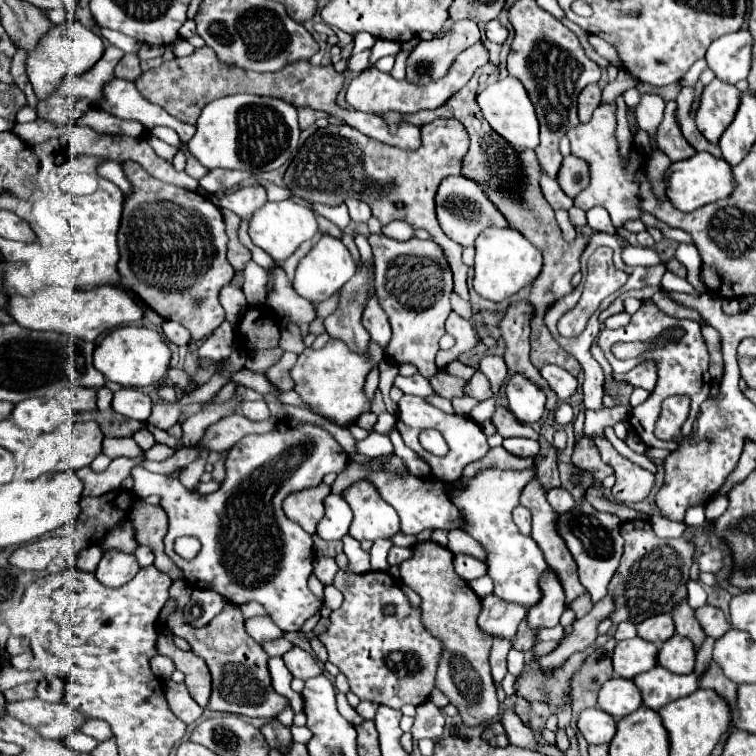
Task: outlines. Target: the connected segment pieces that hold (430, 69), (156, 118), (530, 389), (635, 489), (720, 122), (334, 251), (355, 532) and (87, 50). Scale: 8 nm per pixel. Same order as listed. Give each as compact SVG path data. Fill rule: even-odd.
M470 19L454 23L446 35L446 39L418 43L418 47L406 59L406 81L414 85L428 85L430 81L442 79L458 53L482 37L480 29Z
M114 77L102 87L100 109L112 113L118 119L134 119L142 123L146 129L152 129L156 125L172 127L182 141L190 141L196 133L194 125L182 123L176 117L168 115L160 105L146 101L132 81L122 81L118 77ZM148 123L156 123L156 125L148 125Z
M514 373L512 377L508 377L504 391L506 391L510 411L514 413L514 417L518 421L534 423L534 421L542 419L542 415L546 411L544 409L546 395L538 389L536 383L522 377L520 373Z
M594 437L594 443L600 449L602 461L608 463L616 473L616 485L612 489L616 501L620 503L644 501L654 485L654 475L642 469L640 465L632 463L630 459L622 457L606 437Z
M718 79L706 85L696 113L696 125L710 143L718 143L726 127L732 123L740 105L740 95L742 93L734 85Z
M322 235L322 239L312 247L312 251L300 261L296 277L294 277L294 291L310 301L312 305L318 305L338 293L342 285L356 273L356 263L346 249L346 245L340 239L334 239L330 235Z
M358 481L344 491L344 499L350 505L354 519L350 535L358 541L392 537L400 531L398 513L378 495L368 481Z
M68 11L68 13L70 13L70 17L62 25L54 25L40 39L40 43L34 47L34 51L30 51L26 57L26 73L28 73L28 79L30 79L38 99L48 97L58 87L58 81L62 77L72 75L72 73L80 75L80 73L88 71L104 53L102 37L98 37L94 31L86 29L76 19L76 11Z

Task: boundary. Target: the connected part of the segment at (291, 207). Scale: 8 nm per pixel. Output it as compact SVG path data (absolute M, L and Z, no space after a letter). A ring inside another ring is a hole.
M268 201L262 209L258 209L254 213L248 235L254 245L258 245L266 253L270 253L270 257L274 261L282 263L300 247L300 243L312 239L316 235L316 231L318 231L318 223L316 223L314 213L308 207L302 207L292 201L278 201L278 203Z

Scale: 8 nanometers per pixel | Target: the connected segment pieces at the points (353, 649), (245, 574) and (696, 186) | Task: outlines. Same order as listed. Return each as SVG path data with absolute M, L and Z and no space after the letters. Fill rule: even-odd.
M338 571L334 585L344 593L344 603L340 609L332 611L330 627L318 639L326 645L330 663L334 663L346 675L350 683L350 691L358 695L360 701L372 701L392 709L400 709L402 705L426 703L430 691L436 687L434 679L436 679L438 661L442 657L442 641L434 637L426 627L422 627L420 609L410 605L408 597L394 583L390 573L370 571L366 575L348 575L346 571ZM386 603L392 603L396 607L396 613L392 617L386 617L382 613L382 607Z
M282 419L278 425L262 435L246 435L242 437L230 451L226 459L226 479L220 489L210 495L196 495L196 491L188 491L178 479L170 475L156 475L146 471L144 467L132 469L134 477L134 493L136 495L158 495L160 507L168 515L168 533L164 537L166 555L182 569L184 579L190 583L206 583L208 589L220 593L228 603L242 605L246 601L258 601L264 605L272 621L282 631L298 631L316 611L320 611L320 599L308 589L308 577L312 573L312 537L296 523L290 521L282 511L282 501L294 493L296 489L306 489L318 485L326 473L342 473L348 465L348 455L342 451L338 441L318 425L302 423L298 419ZM182 535L198 537L202 543L200 553L192 561L184 561L172 549L174 539Z
M696 153L690 159L682 159L670 165L668 169L668 199L674 203L680 211L694 211L706 203L714 203L720 199L726 199L736 187L732 167L710 153Z

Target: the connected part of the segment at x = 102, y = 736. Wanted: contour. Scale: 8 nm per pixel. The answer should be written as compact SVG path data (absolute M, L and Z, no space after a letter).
M88 719L88 721L84 721L82 727L78 727L78 729L80 729L82 733L94 737L98 743L102 743L102 741L106 741L106 739L113 736L110 726L108 723L104 723L104 721L92 721L92 719Z

